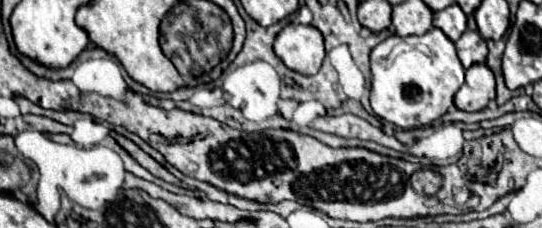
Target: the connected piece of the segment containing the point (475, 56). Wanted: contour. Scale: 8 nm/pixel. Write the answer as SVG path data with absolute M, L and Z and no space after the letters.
M467 29L461 35L461 39L455 43L455 47L457 47L459 61L465 69L469 69L475 63L485 63L487 59L487 43L477 31Z

